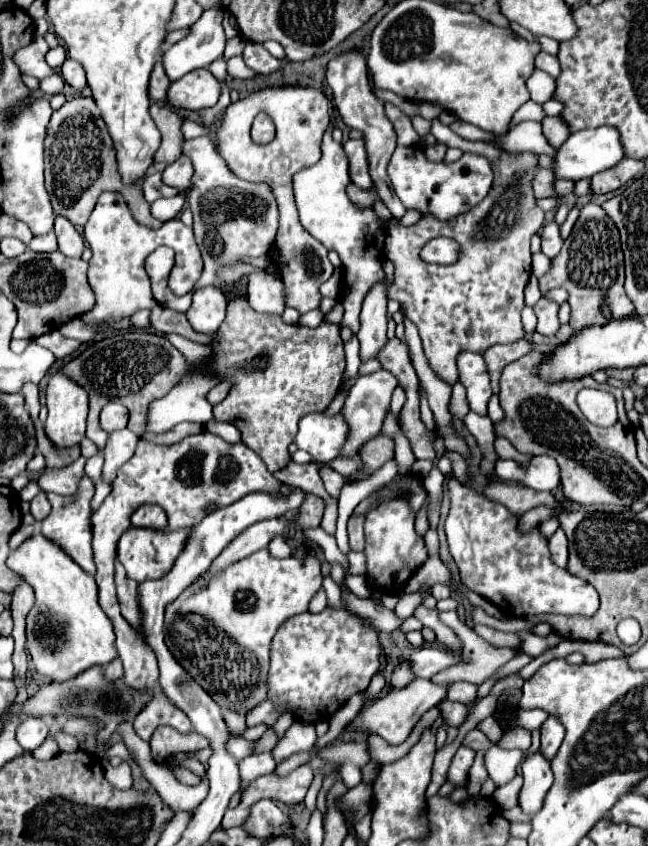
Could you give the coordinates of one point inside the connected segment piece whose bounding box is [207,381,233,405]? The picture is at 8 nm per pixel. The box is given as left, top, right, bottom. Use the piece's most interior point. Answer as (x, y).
(219, 393)

